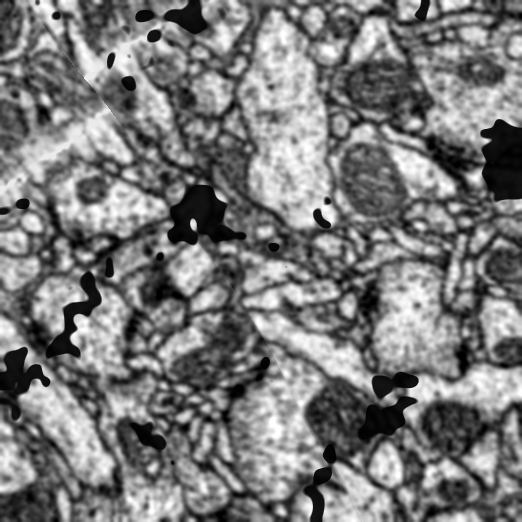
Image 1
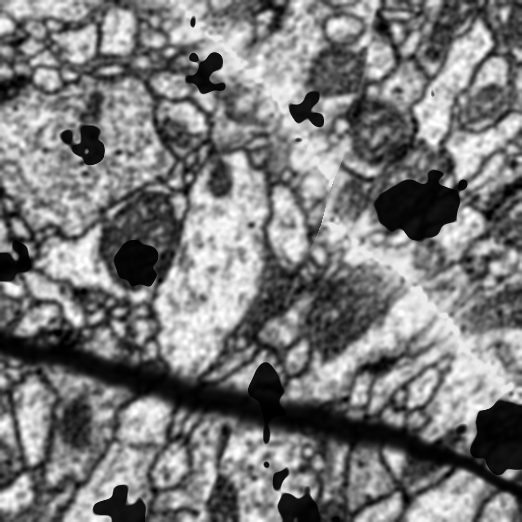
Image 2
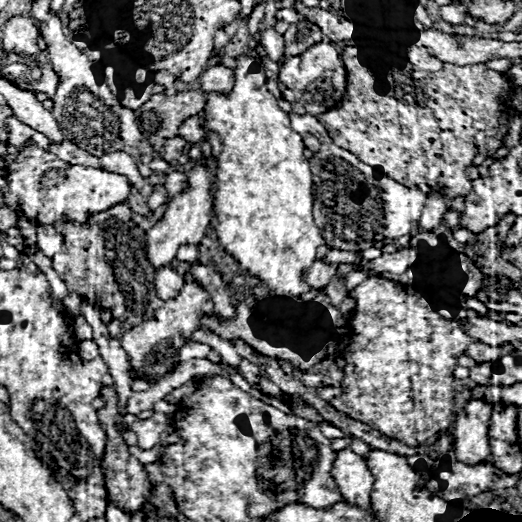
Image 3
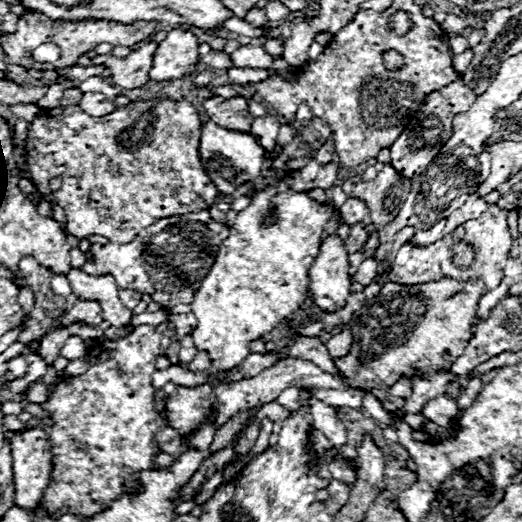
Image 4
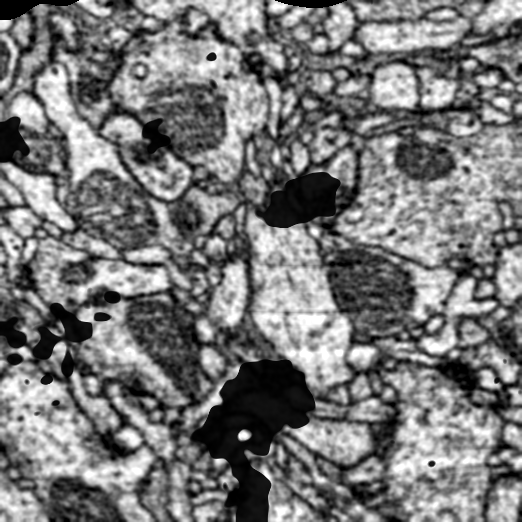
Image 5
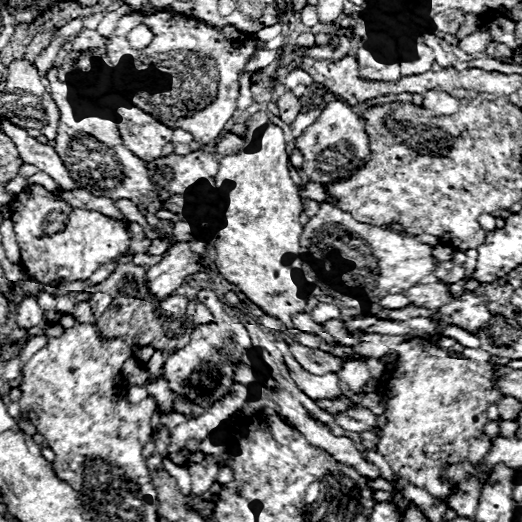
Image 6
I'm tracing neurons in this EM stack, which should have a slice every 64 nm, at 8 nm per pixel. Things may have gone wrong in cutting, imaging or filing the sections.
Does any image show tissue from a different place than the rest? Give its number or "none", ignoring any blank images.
none

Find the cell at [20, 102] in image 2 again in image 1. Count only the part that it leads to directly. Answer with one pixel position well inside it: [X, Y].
[485, 103]

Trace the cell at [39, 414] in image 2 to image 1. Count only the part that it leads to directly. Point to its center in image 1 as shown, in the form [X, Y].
[482, 459]

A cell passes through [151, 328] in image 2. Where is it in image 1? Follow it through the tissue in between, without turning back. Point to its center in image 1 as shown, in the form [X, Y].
[330, 245]

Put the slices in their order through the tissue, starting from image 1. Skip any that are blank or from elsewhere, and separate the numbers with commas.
1, 6, 3, 5, 4, 2

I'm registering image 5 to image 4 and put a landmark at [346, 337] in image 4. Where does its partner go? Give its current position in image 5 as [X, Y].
[207, 352]

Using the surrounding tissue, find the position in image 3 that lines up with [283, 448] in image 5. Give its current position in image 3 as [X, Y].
[241, 360]

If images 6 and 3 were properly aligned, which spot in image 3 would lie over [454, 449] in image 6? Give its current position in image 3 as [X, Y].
[423, 395]

